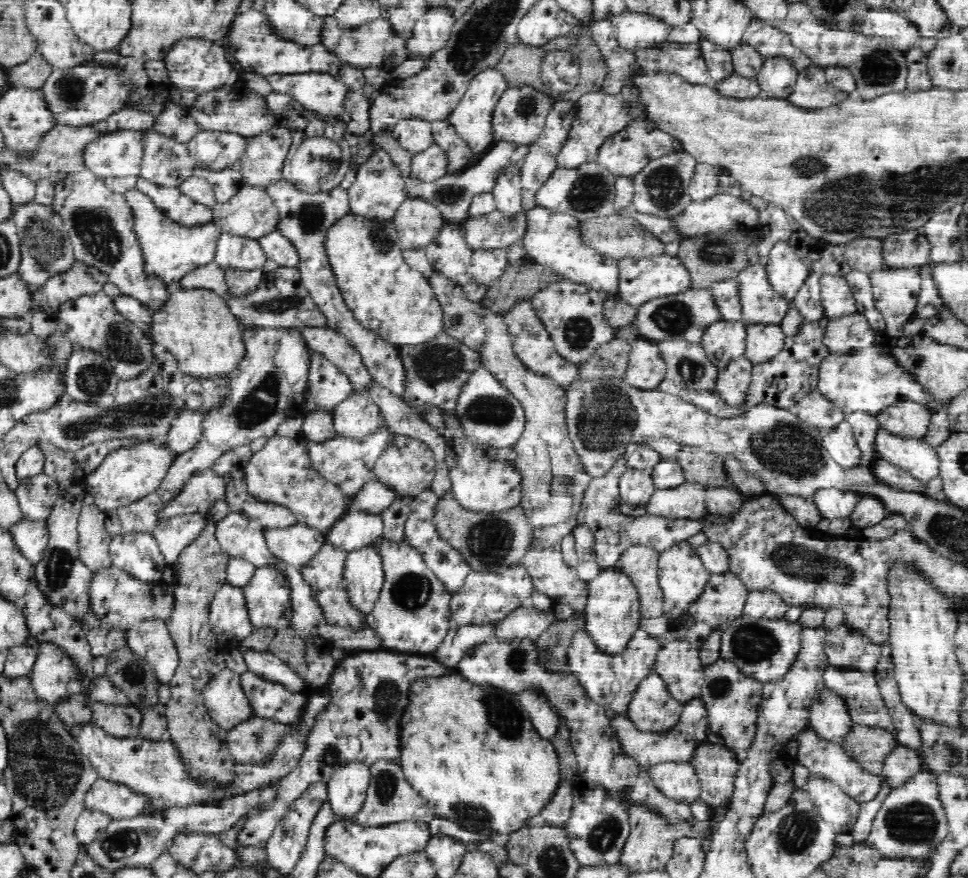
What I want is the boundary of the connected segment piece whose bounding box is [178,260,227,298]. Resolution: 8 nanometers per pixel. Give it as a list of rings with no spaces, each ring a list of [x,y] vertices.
[[[210,260],[208,264],[198,266],[198,268],[194,268],[192,272],[183,276],[182,280],[178,283],[185,285],[186,288],[207,288],[227,298],[225,270],[221,266],[218,266],[218,263],[214,260]]]

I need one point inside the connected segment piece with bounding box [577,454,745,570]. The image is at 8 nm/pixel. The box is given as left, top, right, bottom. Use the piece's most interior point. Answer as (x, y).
(600, 510)

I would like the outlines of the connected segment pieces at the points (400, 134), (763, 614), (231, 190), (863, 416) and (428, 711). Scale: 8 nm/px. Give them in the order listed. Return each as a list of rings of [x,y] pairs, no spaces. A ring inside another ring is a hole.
[[[422,119],[401,120],[391,135],[400,147],[413,155],[424,152],[434,143],[431,122]]]
[[[754,591],[746,596],[742,614],[755,619],[780,620],[789,606],[780,595],[771,591]]]
[[[197,166],[194,169],[194,173],[201,175],[202,178],[210,183],[210,186],[213,188],[214,200],[220,204],[226,202],[230,196],[234,196],[234,193],[238,192],[245,185],[243,174],[238,167],[228,167],[219,171],[213,171]]]
[[[858,410],[846,414],[845,420],[850,423],[854,437],[858,441],[858,447],[862,450],[862,455],[864,455],[861,466],[870,467],[873,455],[876,454],[872,441],[874,441],[876,430],[880,427],[877,424],[877,418],[869,412]]]
[[[458,674],[442,677],[442,680],[434,680],[434,677],[420,679],[413,684],[412,701],[413,703],[409,706],[408,711],[405,712],[401,755],[397,761],[402,765],[405,777],[413,786],[414,791],[418,792],[418,795],[431,804],[437,817],[454,822],[467,832],[505,839],[511,833],[526,828],[526,822],[534,816],[542,814],[554,802],[554,796],[558,794],[563,779],[557,750],[549,739],[540,736],[537,728],[532,724],[527,710],[518,702],[516,693],[498,692],[498,689],[492,687],[470,686]]]

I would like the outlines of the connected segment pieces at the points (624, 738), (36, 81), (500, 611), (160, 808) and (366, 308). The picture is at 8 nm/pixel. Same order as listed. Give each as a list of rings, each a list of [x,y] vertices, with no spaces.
[[[699,698],[692,699],[689,703],[684,704],[680,720],[676,723],[676,726],[664,732],[642,732],[638,730],[633,721],[624,714],[616,715],[610,720],[610,726],[619,736],[622,748],[634,756],[635,759],[646,768],[660,763],[690,763],[696,754],[697,748],[709,744],[708,713],[704,703]]]
[[[34,52],[24,64],[6,69],[5,78],[9,87],[39,89],[52,71],[53,66]]]
[[[521,564],[498,573],[477,573],[471,570],[466,576],[465,586],[450,596],[448,626],[474,627],[495,624],[515,608],[532,606],[531,597],[534,591],[532,579]]]
[[[328,688],[306,693],[302,712],[297,720],[290,724],[290,728],[278,738],[274,752],[270,752],[262,760],[234,762],[227,769],[226,781],[218,781],[217,777],[201,776],[201,773],[193,772],[192,764],[185,760],[177,741],[169,736],[152,740],[139,734],[129,739],[119,739],[107,735],[94,722],[88,726],[69,728],[69,731],[81,744],[82,754],[92,763],[98,778],[122,784],[135,796],[143,798],[144,804],[147,804],[144,815],[153,819],[154,816],[164,815],[170,808],[220,808],[222,803],[230,800],[257,795],[266,788],[274,788],[274,785],[280,784],[301,762],[309,748],[309,736],[320,723],[321,716],[329,711],[334,702],[336,700],[333,700],[332,692],[329,692]]]
[[[350,212],[329,232],[329,260],[355,319],[396,348],[417,347],[445,331],[444,310],[427,277],[404,262],[401,249],[392,222],[374,223]]]

